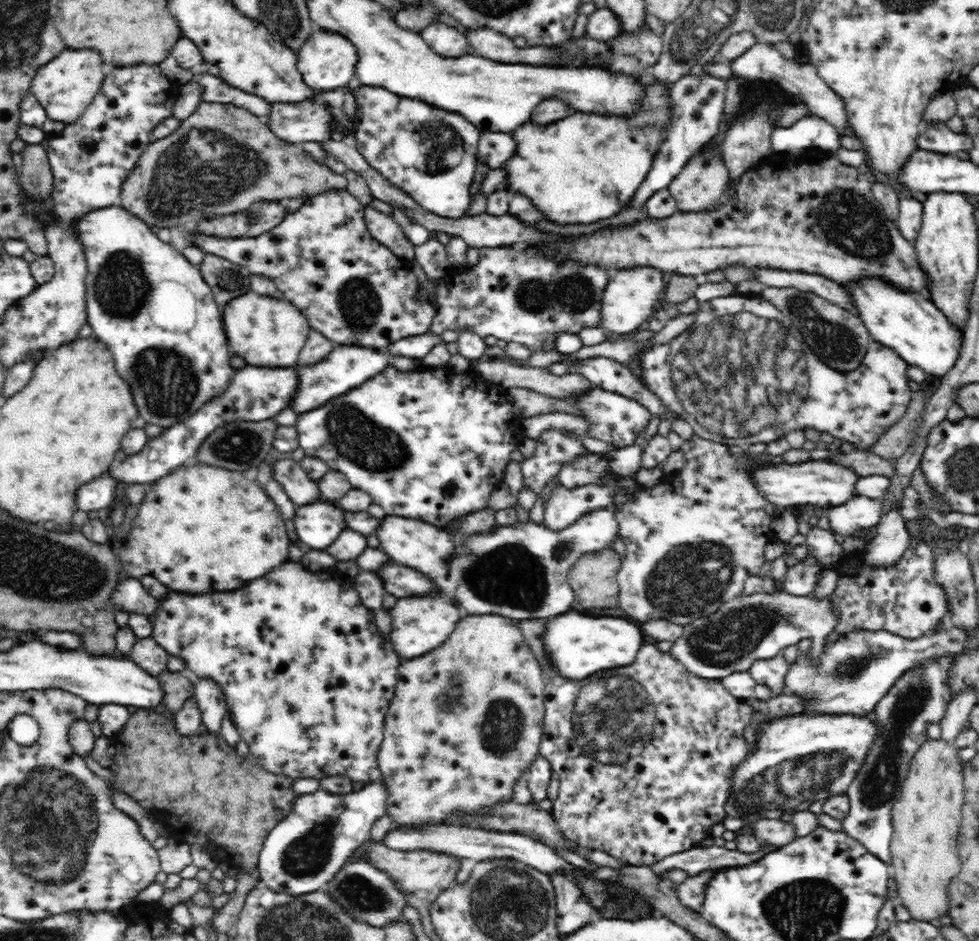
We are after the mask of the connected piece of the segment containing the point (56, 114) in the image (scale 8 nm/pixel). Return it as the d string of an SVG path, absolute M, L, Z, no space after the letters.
M64 50L52 62L42 66L32 80L31 92L46 111L47 119L73 123L80 118L94 97L100 92L104 80L102 58L94 50Z

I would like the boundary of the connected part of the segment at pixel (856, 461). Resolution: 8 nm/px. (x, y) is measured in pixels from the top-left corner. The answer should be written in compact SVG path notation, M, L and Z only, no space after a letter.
M850 451L844 454L838 454L823 459L822 462L832 462L843 464L843 467L852 468L860 476L872 476L879 474L880 476L894 476L894 468L896 462L886 461L884 458L864 451Z

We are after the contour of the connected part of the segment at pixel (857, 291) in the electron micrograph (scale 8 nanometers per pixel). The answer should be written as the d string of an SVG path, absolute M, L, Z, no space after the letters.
M864 278L842 286L848 290L848 299L852 298L852 312L862 319L872 340L894 349L909 365L942 376L959 360L963 332L948 321L947 315L927 295L888 284L880 278Z

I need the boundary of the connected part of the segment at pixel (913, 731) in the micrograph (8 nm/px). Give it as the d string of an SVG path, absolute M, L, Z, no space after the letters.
M952 654L936 658L935 661L928 661L924 665L908 670L892 685L886 696L877 702L872 714L874 721L882 727L881 733L868 750L863 765L847 788L850 810L848 816L841 822L845 832L863 844L870 854L883 859L890 870L893 803L897 802L914 753L927 739L928 724L940 724L948 705L953 700L946 679L949 678L950 664L954 662L956 656Z

